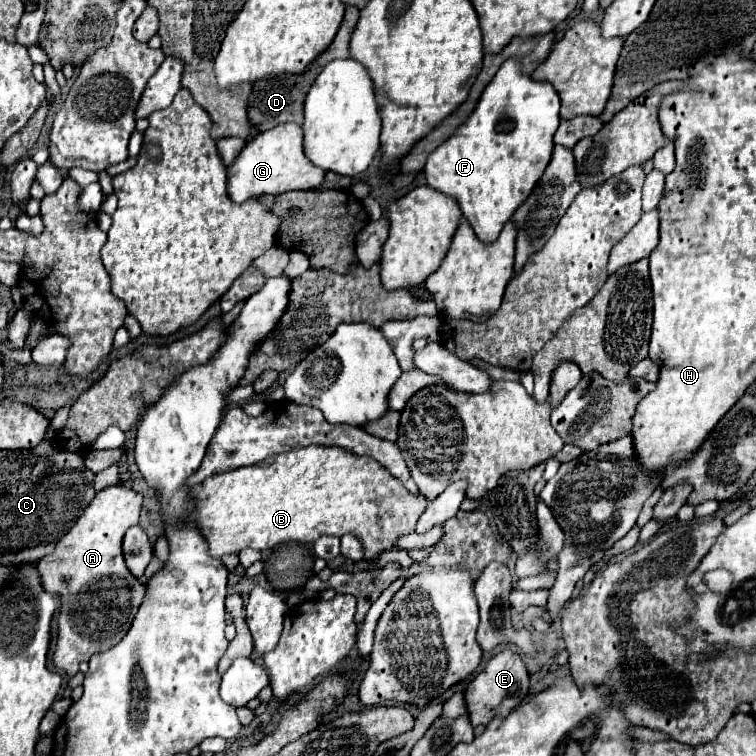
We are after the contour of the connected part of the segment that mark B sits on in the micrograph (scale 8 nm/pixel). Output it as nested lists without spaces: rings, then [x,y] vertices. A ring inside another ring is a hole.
[[[308,445],[308,447],[298,447],[298,449],[292,449],[288,453],[278,453],[278,455],[272,455],[252,467],[238,467],[234,471],[226,471],[226,473],[220,473],[220,475],[214,475],[214,477],[208,477],[204,483],[196,485],[194,487],[194,497],[196,497],[196,513],[192,517],[192,521],[198,523],[198,527],[202,529],[208,545],[210,545],[210,555],[214,557],[222,557],[226,553],[238,553],[246,547],[252,547],[252,549],[268,549],[268,547],[276,547],[276,545],[282,545],[282,543],[288,543],[288,541],[298,541],[298,543],[314,543],[320,535],[336,535],[336,537],[342,537],[342,535],[354,535],[360,539],[360,543],[364,545],[364,555],[366,555],[366,561],[372,563],[384,549],[390,549],[398,537],[402,533],[408,533],[408,531],[414,531],[416,527],[416,521],[420,517],[420,513],[428,507],[430,499],[424,497],[422,493],[412,493],[408,491],[406,487],[402,487],[402,483],[376,461],[368,455],[354,455],[350,449],[340,449],[340,447],[324,447],[324,445]]]

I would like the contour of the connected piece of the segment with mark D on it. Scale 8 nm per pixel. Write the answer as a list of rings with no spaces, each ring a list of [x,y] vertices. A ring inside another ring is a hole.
[[[348,5],[346,7],[346,15],[344,15],[344,21],[340,25],[340,31],[336,35],[336,39],[332,41],[332,45],[302,73],[302,75],[278,75],[278,77],[266,77],[262,81],[256,81],[254,87],[252,87],[252,95],[250,95],[250,103],[248,103],[248,113],[250,113],[250,123],[256,125],[258,131],[266,131],[274,125],[280,125],[280,123],[288,123],[288,121],[294,121],[294,123],[302,123],[304,121],[304,115],[302,115],[302,105],[304,105],[304,97],[308,93],[308,89],[312,87],[312,83],[316,81],[318,73],[334,59],[338,57],[348,57],[350,53],[350,37],[352,37],[352,31],[358,23],[358,17],[360,17],[360,11],[354,7],[354,5]]]

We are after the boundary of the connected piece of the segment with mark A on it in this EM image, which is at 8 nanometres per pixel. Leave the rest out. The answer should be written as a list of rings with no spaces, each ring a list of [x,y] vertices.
[[[126,485],[106,487],[96,493],[74,527],[56,543],[56,551],[38,561],[42,587],[60,595],[58,641],[52,661],[72,677],[82,659],[114,647],[130,629],[142,603],[144,585],[126,569],[122,537],[138,523],[142,495]]]

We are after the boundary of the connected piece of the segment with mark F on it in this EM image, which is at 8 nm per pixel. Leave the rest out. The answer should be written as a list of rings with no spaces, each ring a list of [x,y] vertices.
[[[506,59],[482,91],[472,115],[428,155],[424,165],[426,181],[430,187],[454,197],[474,233],[484,243],[492,243],[544,173],[552,157],[552,137],[558,123],[560,97],[554,87],[526,75],[520,59]]]

